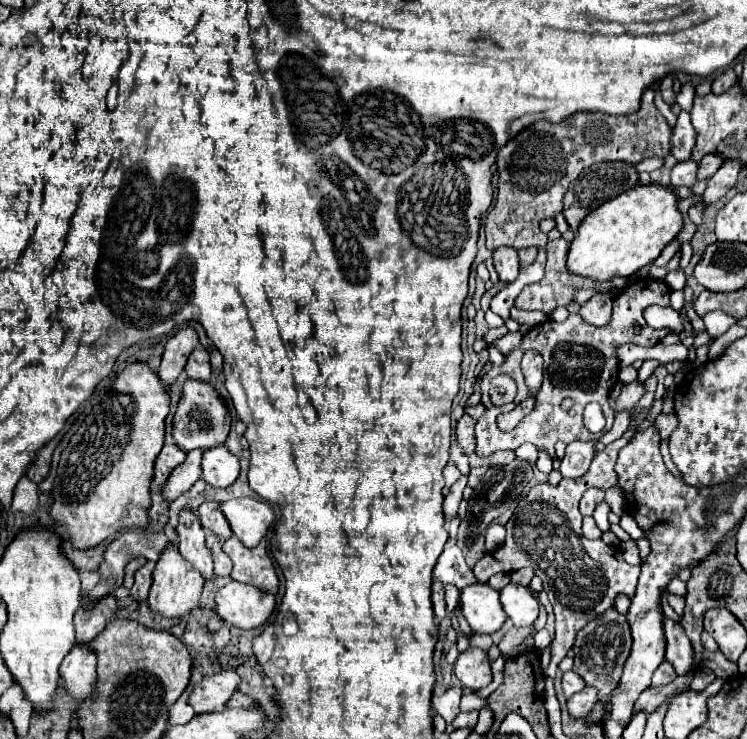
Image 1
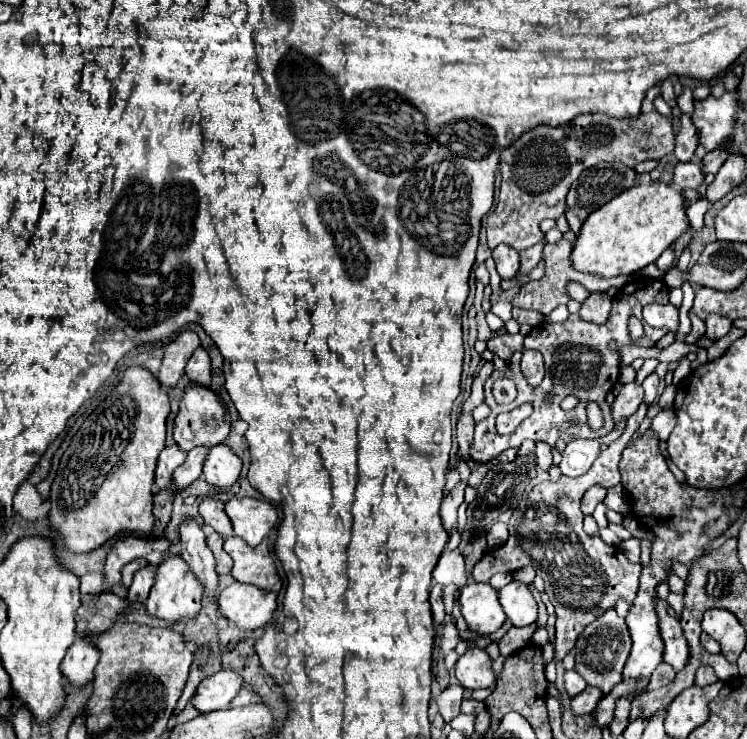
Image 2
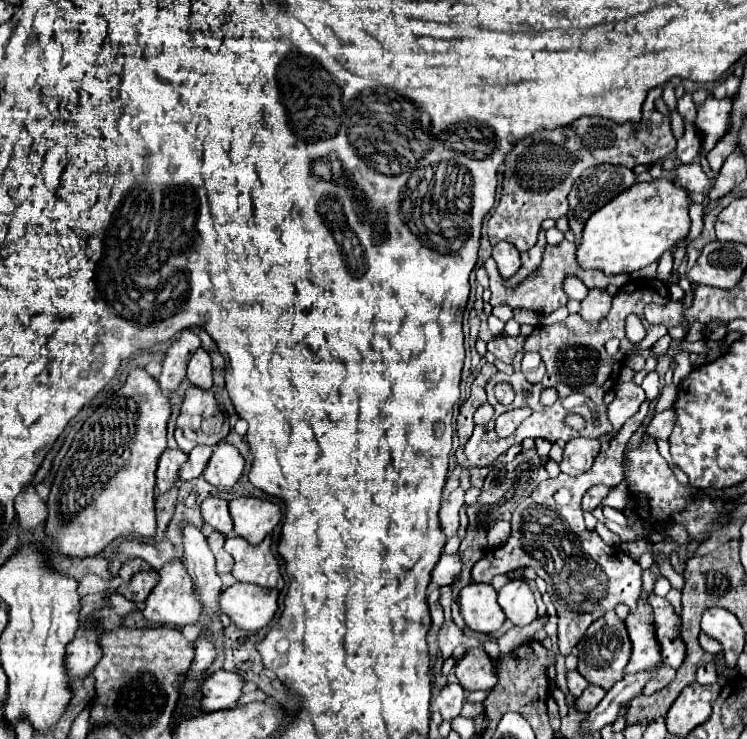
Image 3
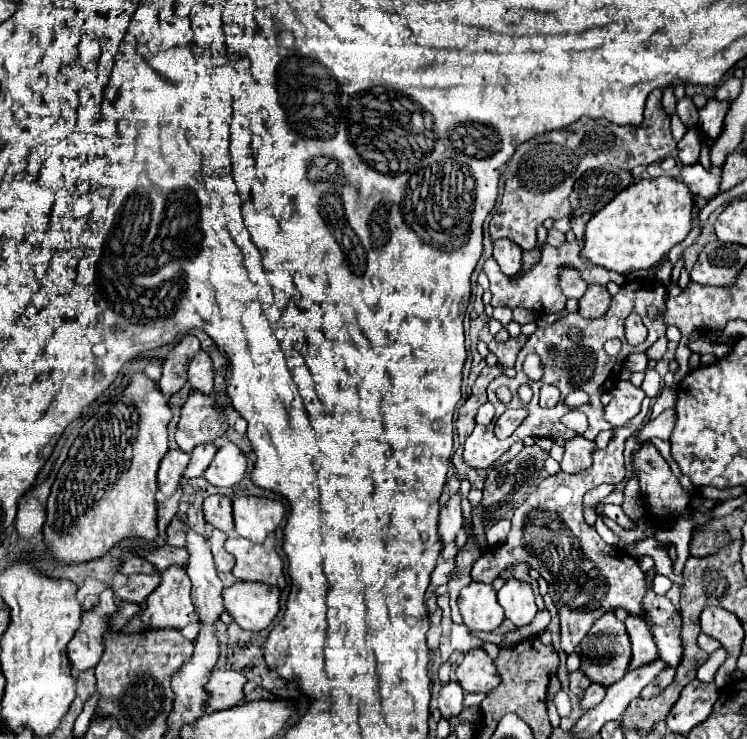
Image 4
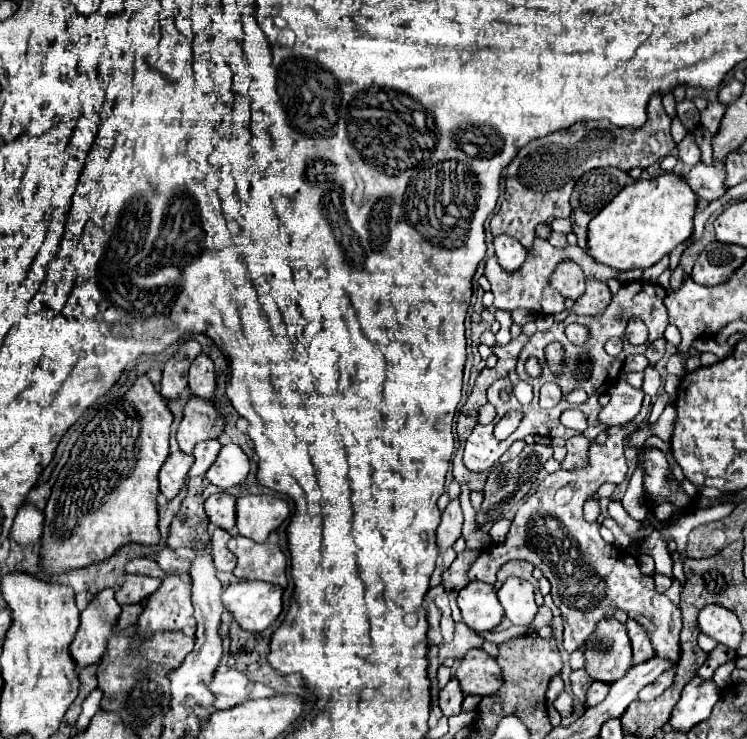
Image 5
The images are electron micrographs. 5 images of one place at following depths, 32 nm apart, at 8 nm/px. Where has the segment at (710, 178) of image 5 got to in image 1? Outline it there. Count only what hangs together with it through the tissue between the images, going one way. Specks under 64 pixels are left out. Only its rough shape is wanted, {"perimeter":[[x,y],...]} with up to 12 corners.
{"perimeter":[[694,160],[678,162],[670,172],[672,186],[696,182]]}

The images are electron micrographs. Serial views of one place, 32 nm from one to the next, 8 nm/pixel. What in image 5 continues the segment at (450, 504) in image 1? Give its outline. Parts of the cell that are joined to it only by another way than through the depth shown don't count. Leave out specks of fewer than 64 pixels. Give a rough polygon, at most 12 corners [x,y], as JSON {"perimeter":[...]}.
{"perimeter":[[450,500],[438,526],[444,554],[462,530],[460,500]]}

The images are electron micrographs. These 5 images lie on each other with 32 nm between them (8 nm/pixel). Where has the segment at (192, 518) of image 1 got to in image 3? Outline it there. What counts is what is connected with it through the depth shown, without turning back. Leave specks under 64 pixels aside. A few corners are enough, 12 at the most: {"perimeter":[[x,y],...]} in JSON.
{"perimeter":[[182,528],[184,562],[200,604],[218,612],[222,582],[206,538]]}

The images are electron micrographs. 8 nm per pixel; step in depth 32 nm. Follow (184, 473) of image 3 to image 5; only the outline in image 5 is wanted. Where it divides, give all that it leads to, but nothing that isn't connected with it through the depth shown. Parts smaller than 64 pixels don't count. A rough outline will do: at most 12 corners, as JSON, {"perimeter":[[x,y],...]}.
{"perimeter":[[206,440],[194,448],[188,478],[206,474],[218,456],[220,442]]}

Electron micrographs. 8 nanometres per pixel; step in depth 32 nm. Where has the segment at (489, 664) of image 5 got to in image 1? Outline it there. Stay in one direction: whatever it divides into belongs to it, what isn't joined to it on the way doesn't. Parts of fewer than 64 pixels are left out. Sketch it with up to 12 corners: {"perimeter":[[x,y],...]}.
{"perimeter":[[482,648],[464,650],[454,674],[464,688],[492,682],[490,660]]}

